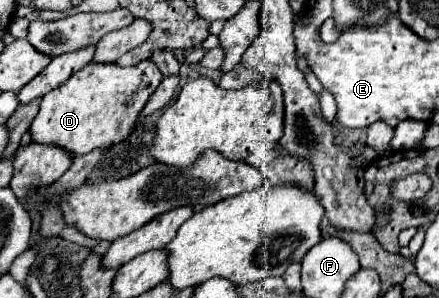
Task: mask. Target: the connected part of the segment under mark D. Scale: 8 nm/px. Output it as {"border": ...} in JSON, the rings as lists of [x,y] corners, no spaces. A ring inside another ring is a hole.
{"border":[[[141,61],[135,67],[89,63],[41,99],[39,113],[29,127],[31,139],[33,143],[43,145],[53,143],[69,151],[73,157],[81,157],[95,149],[109,149],[135,131],[137,117],[161,79],[161,71],[153,61]]]}

